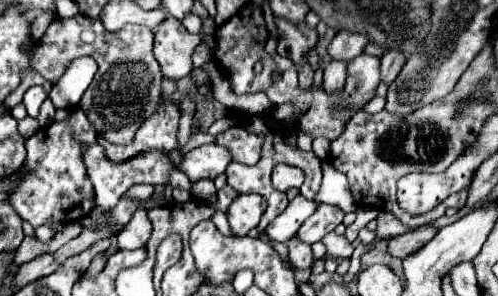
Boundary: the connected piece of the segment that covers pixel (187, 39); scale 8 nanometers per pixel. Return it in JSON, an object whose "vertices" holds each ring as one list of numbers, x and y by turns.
{"vertices":[[208,16,203,21,200,34,191,35,181,21,169,17,155,33,155,59,161,65,161,71,167,79,183,79,193,69,191,53,199,45,203,35,213,35,216,24]]}

